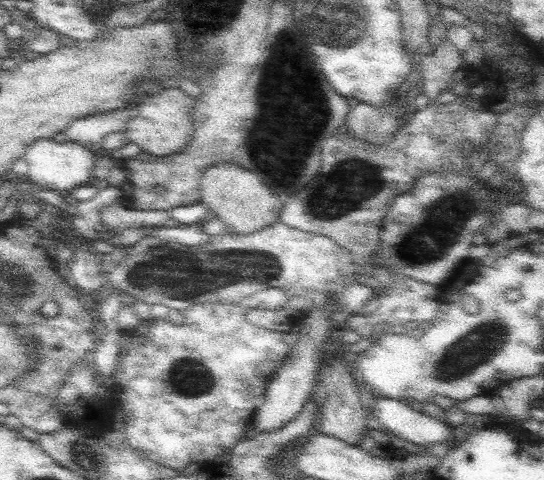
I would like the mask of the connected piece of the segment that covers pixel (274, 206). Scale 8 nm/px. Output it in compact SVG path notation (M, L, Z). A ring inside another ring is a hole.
M218 163L206 170L201 178L201 201L212 216L238 234L254 234L274 224L285 207L282 198L260 176L234 163Z

